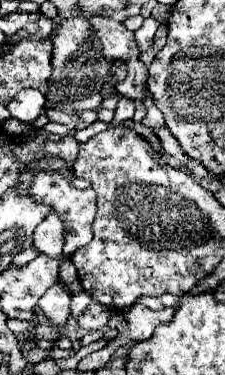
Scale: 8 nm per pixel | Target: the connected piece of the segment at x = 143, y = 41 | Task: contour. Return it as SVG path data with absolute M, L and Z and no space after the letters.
M146 19L144 25L136 31L136 43L138 43L140 53L144 53L144 51L148 51L152 47L152 39L154 39L154 33L156 33L158 25L160 23L156 19Z

